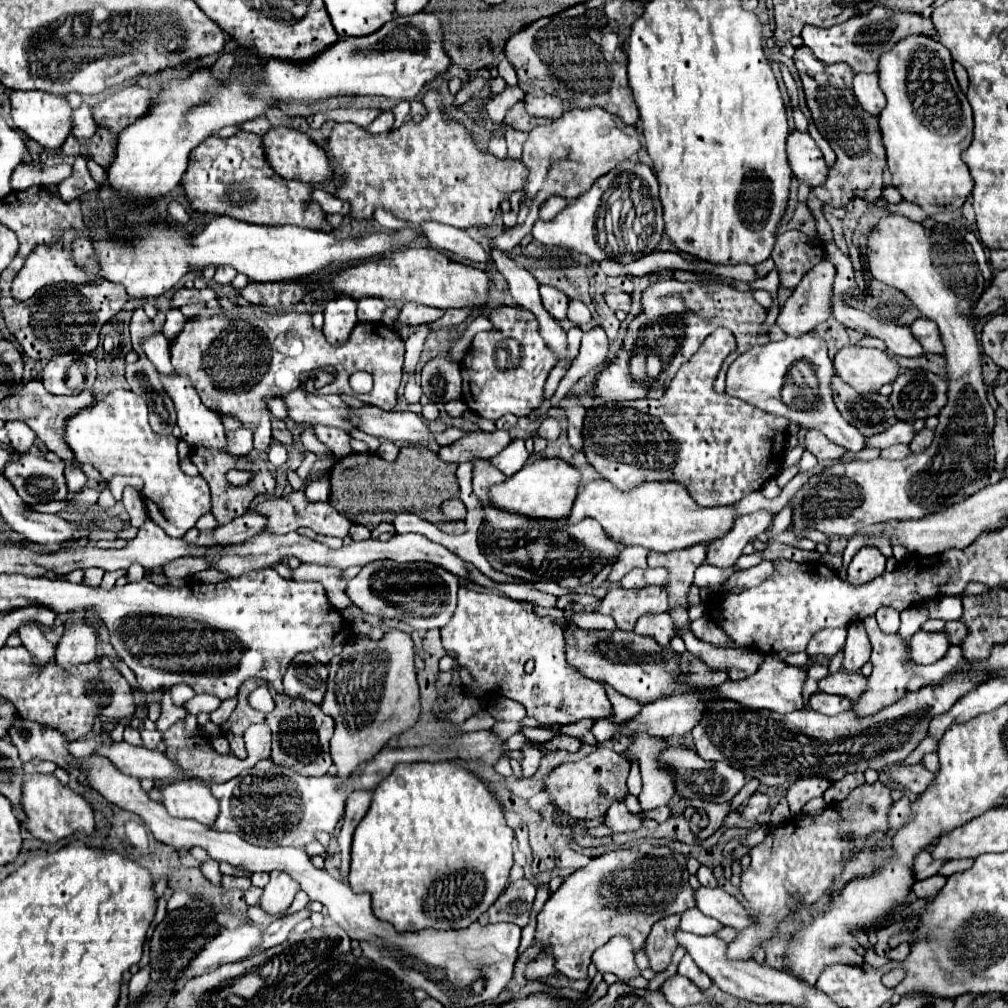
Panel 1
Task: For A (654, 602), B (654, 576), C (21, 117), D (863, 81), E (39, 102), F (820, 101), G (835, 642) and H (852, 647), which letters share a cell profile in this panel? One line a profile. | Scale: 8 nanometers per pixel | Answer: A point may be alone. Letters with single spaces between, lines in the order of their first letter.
A
B
C E
D
F
G
H

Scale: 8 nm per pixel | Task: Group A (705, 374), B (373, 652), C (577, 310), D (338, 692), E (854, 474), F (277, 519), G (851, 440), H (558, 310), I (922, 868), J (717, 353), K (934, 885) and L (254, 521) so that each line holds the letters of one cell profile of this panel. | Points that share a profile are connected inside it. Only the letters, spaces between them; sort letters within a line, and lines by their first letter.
A J
B D
C
E
F
G
H
I
K
L

